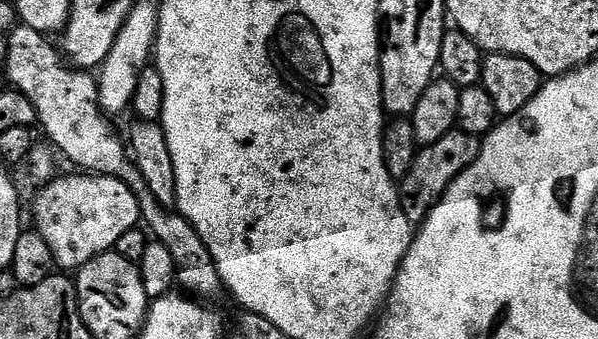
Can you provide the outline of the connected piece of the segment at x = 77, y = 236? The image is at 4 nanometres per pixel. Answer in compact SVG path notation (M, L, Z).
M100 175L58 176L40 190L37 201L36 232L47 239L54 262L70 271L76 271L101 253L110 252L119 243L119 235L138 228L141 208L137 194L119 177Z

